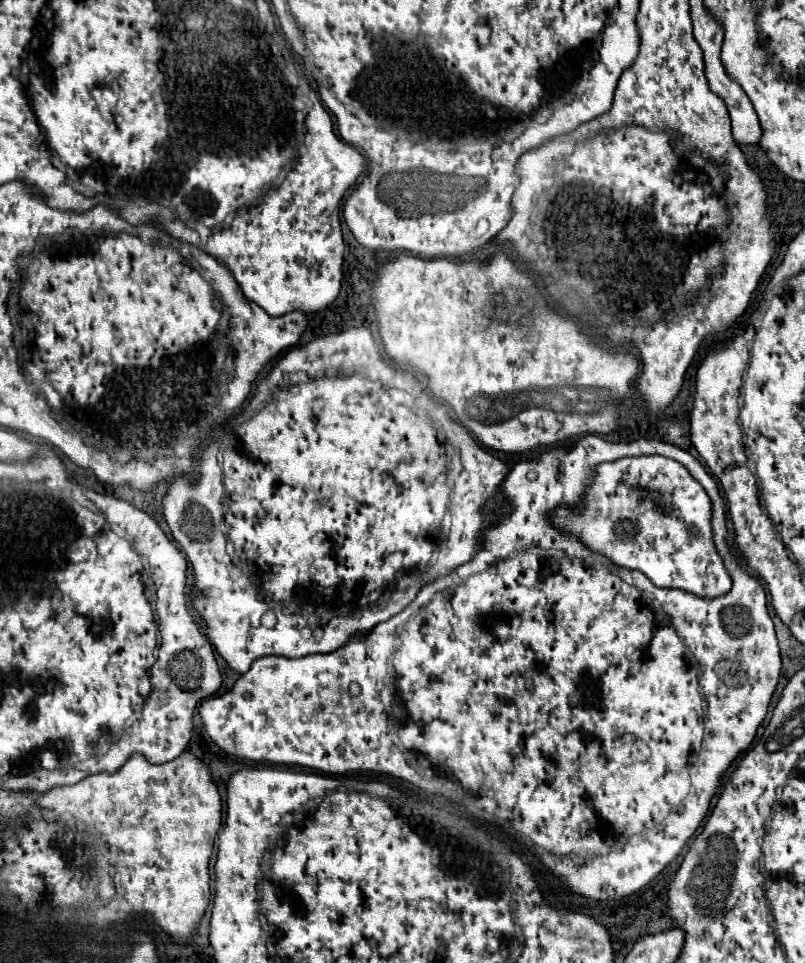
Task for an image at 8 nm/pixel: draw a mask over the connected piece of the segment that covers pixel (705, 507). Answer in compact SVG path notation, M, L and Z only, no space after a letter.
M639 456L599 464L591 486L583 496L581 508L559 506L549 512L549 520L557 530L575 534L589 550L607 556L613 564L643 572L659 588L679 588L705 598L715 598L731 590L731 578L713 542L711 500L689 470L671 458Z

